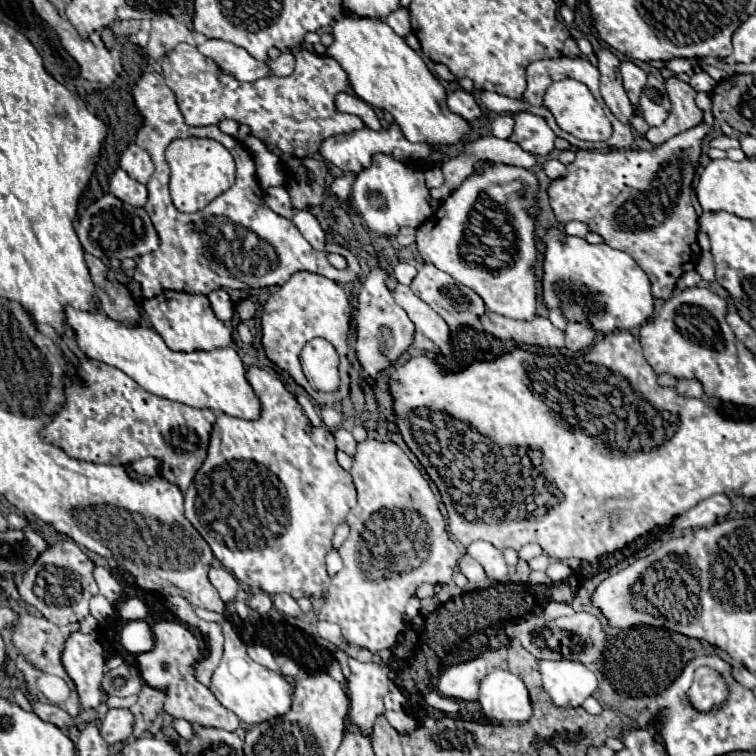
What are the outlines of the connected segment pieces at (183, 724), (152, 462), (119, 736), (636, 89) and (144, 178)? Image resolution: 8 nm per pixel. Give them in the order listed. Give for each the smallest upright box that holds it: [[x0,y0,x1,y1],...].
[[174,721,196,739],[128,457,160,477],[100,709,134,745],[620,61,646,105],[120,143,154,183]]

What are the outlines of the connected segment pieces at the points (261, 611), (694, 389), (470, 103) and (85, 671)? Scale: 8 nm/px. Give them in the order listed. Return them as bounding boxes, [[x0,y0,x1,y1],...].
[[248,591,272,615],[674,379,702,397],[448,89,482,121],[62,631,106,709]]

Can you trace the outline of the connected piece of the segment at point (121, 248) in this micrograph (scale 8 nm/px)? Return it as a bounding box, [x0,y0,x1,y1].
[76,195,160,261]

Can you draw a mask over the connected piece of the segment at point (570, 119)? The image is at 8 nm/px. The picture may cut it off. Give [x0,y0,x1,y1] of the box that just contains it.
[544,79,612,141]

